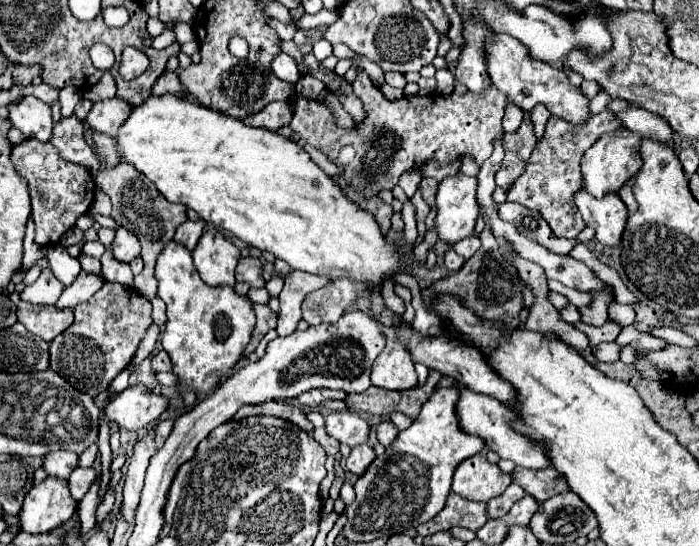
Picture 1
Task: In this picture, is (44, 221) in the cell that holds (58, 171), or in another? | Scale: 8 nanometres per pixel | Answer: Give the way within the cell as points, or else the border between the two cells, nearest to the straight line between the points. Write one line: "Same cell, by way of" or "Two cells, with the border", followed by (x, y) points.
Same cell, by way of (65, 200)

